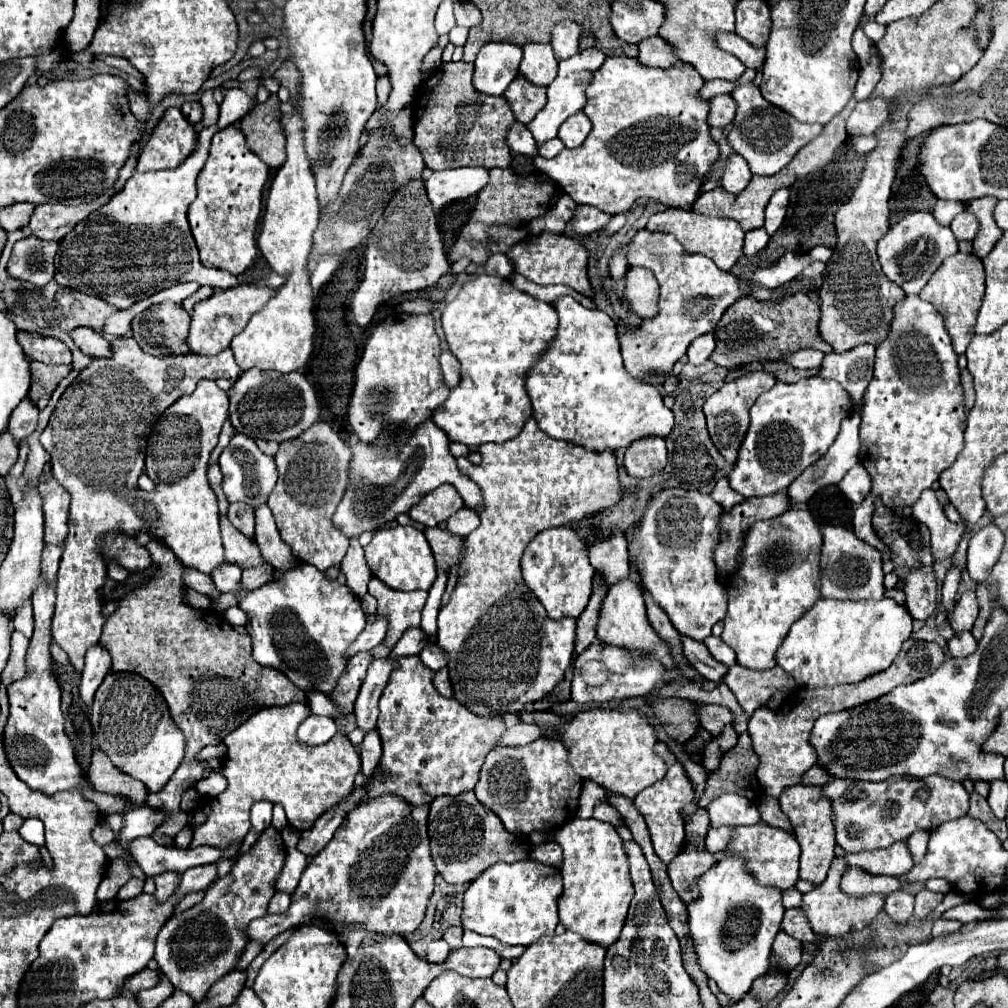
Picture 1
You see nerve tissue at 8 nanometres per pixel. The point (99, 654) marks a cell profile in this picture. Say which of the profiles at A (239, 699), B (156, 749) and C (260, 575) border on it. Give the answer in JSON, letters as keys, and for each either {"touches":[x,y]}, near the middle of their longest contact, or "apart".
{"A":{"touches":[108,652]},"B":{"touches":[97,688]},"C":"apart"}

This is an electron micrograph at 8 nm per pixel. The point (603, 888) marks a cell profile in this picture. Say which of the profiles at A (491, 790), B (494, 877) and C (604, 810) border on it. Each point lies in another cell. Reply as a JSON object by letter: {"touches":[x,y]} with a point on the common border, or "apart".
{"A":{"touches":[564,823]},"B":{"touches":[560,895]},"C":{"touches":[604,822]}}

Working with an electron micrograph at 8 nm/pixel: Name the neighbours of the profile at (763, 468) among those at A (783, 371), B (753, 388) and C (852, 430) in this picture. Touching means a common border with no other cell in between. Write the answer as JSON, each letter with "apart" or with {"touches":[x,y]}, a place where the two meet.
{"A":{"touches":[797,380]},"B":{"touches":[749,421]},"C":{"touches":[823,454]}}

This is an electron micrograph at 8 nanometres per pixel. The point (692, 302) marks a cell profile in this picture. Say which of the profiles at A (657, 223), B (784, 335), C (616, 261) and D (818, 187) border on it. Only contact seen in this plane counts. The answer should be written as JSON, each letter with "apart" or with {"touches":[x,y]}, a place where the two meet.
{"A":{"touches":[686,251]},"B":{"touches":[726,309]},"C":{"touches":[626,256]},"D":{"touches":[780,258]}}

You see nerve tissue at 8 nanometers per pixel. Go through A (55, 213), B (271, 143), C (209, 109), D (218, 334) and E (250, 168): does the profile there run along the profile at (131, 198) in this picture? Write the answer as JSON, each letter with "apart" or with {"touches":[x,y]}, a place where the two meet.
{"A":{"touches":[81,220]},"B":{"touches":[245,114]},"C":{"touches":[213,124]},"D":{"touches":[226,289]},"E":{"touches":[194,200]}}

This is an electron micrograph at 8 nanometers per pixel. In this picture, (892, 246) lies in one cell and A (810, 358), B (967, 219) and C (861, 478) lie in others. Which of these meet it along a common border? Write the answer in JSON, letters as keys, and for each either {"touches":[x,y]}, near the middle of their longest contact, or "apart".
{"A":"apart","B":{"touches":[954,234]},"C":"apart"}

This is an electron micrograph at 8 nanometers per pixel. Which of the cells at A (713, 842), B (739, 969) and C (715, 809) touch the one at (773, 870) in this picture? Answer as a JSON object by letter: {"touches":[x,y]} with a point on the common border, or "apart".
{"A":{"touches":[728,841]},"B":{"touches":[752,873]},"C":{"touches":[746,824]}}

